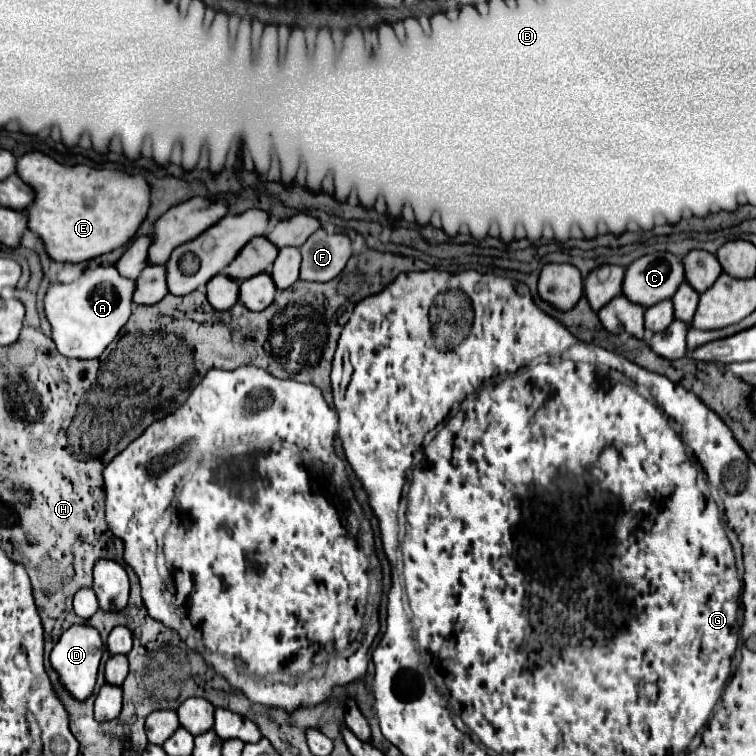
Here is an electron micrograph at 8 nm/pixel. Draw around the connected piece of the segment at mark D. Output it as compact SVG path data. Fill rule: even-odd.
M74 624L70 626L58 640L58 644L54 646L52 654L50 654L50 662L56 668L56 672L60 674L60 682L64 684L64 688L76 698L76 700L86 700L96 684L96 674L98 674L98 664L102 658L102 638L100 632L96 628L92 628L90 624Z

